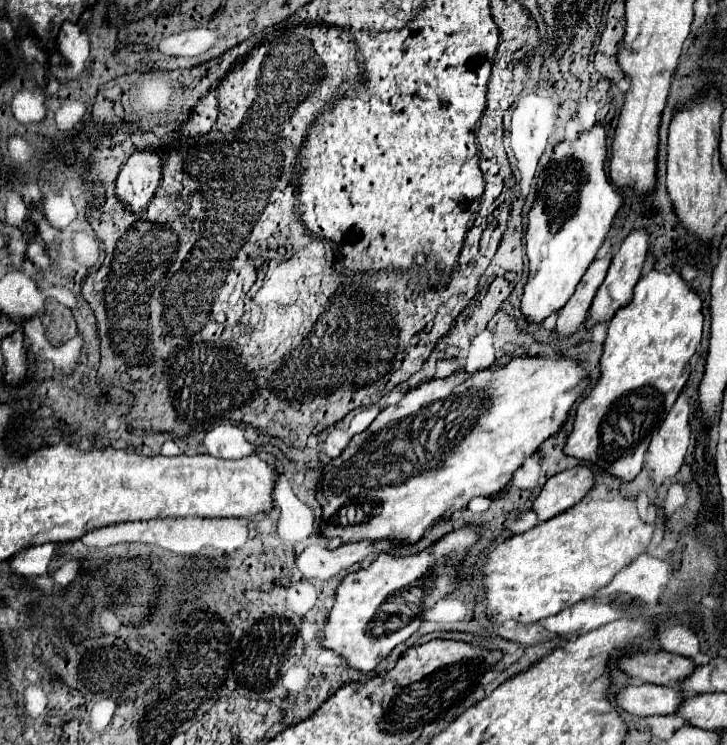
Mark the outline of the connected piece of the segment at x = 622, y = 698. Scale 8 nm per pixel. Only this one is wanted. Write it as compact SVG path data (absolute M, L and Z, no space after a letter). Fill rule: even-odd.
M628 685L620 689L616 695L616 703L638 717L650 715L674 715L678 705L682 703L682 695L678 689L664 685Z

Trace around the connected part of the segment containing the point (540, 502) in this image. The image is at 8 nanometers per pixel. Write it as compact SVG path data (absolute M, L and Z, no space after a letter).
M576 465L574 469L562 471L544 483L532 511L538 515L538 521L548 521L550 517L576 505L588 493L588 489L592 489L592 485L594 475L590 467Z

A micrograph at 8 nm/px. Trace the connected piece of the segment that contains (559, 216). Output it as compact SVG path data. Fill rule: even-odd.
M594 125L570 147L564 141L558 143L552 155L552 165L548 165L544 175L540 175L538 199L528 213L526 255L530 261L530 275L524 285L520 309L528 323L542 323L546 317L558 311L558 321L554 327L558 339L572 335L584 323L590 311L590 303L610 267L610 255L592 263L606 233L610 231L616 211L622 205L618 189L606 175L604 159L604 125ZM564 165L570 169L564 169Z

